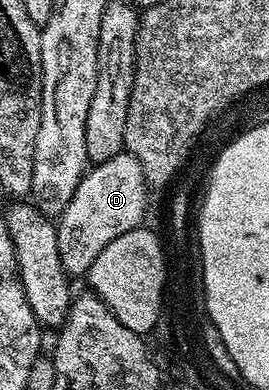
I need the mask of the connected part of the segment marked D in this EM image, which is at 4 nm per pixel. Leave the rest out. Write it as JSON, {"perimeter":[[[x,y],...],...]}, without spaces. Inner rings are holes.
{"perimeter":[[[112,157],[95,164],[83,175],[72,201],[59,215],[57,248],[61,264],[72,277],[85,276],[108,242],[136,228],[142,209],[142,179],[138,165],[128,157]]]}

